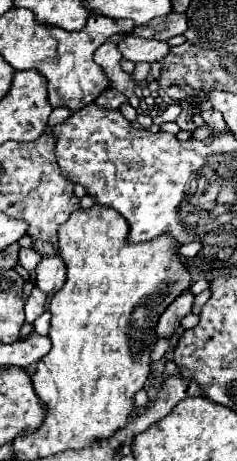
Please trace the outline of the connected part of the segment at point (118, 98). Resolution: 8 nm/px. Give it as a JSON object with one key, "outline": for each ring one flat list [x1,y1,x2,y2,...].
{"outline":[[108,88,103,91,100,96,95,100,95,104,105,107,106,109,117,110,121,104,128,102,124,94,118,92,116,89]]}

